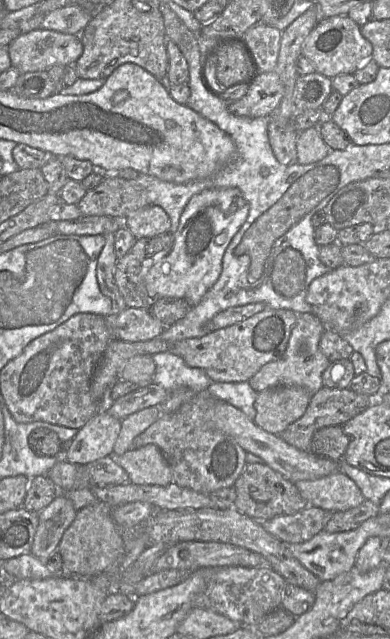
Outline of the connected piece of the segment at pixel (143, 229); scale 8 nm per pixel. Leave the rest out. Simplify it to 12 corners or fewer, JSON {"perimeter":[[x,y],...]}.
{"perimeter":[[148,205],[123,219],[136,239],[170,232],[162,207]]}

